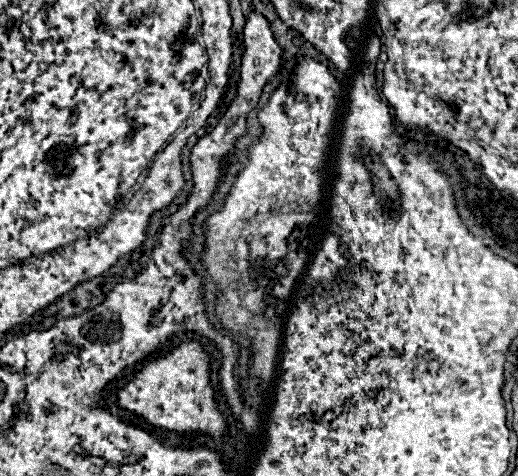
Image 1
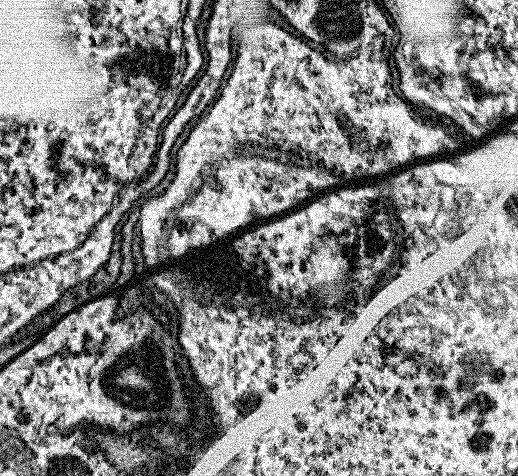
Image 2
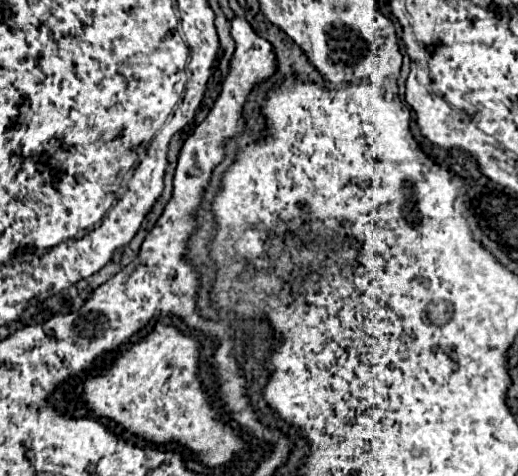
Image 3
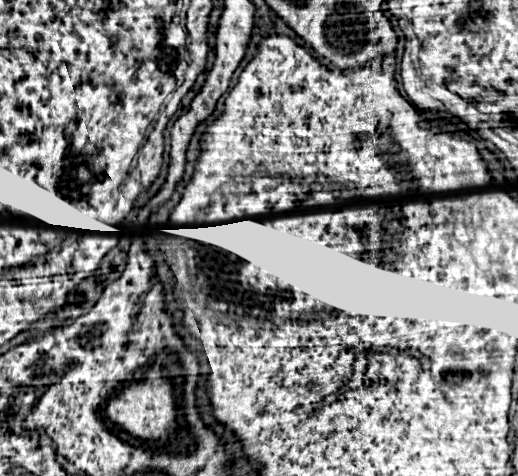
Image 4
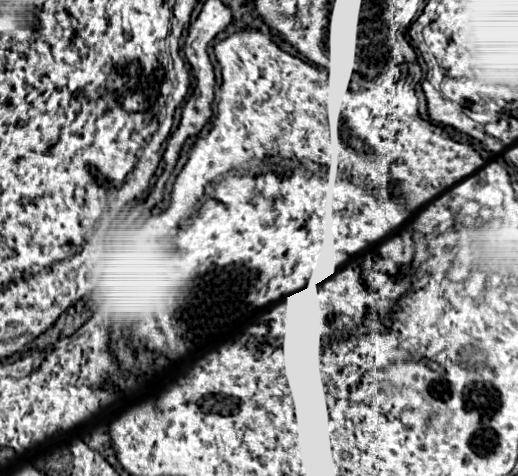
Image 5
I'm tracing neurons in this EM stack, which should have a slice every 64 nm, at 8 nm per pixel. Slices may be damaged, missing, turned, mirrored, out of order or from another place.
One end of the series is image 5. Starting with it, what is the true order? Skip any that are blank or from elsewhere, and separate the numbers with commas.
5, 2, 4, 1, 3

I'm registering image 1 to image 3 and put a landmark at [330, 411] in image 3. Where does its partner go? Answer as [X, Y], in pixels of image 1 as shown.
[315, 407]

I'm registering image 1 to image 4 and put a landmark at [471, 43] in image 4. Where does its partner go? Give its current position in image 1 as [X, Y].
[456, 47]

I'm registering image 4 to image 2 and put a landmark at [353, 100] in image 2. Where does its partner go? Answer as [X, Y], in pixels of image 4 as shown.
[357, 106]

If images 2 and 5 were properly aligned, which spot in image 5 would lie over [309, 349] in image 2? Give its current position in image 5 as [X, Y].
[326, 361]

